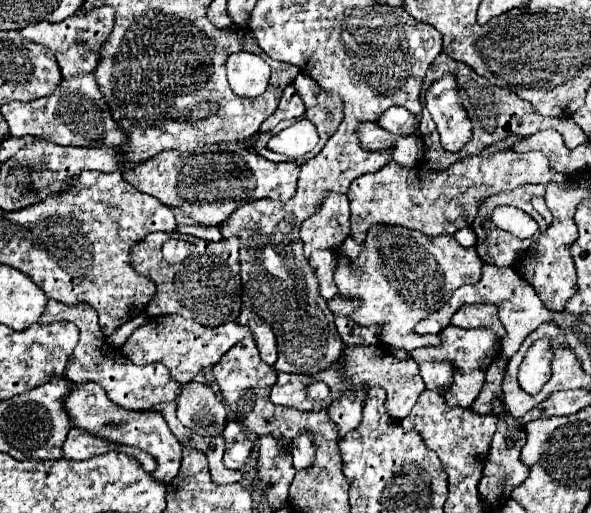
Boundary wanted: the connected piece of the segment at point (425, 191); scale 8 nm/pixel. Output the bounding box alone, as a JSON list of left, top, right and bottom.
[349,151,567,245]

